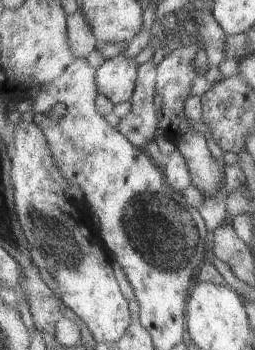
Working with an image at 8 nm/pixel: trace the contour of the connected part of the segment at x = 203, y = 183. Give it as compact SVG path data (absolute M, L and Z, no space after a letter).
M197 126L191 127L175 144L187 161L189 172L192 173L193 186L203 196L211 197L224 186L223 171L227 170L227 167L213 158L205 135L206 133Z

